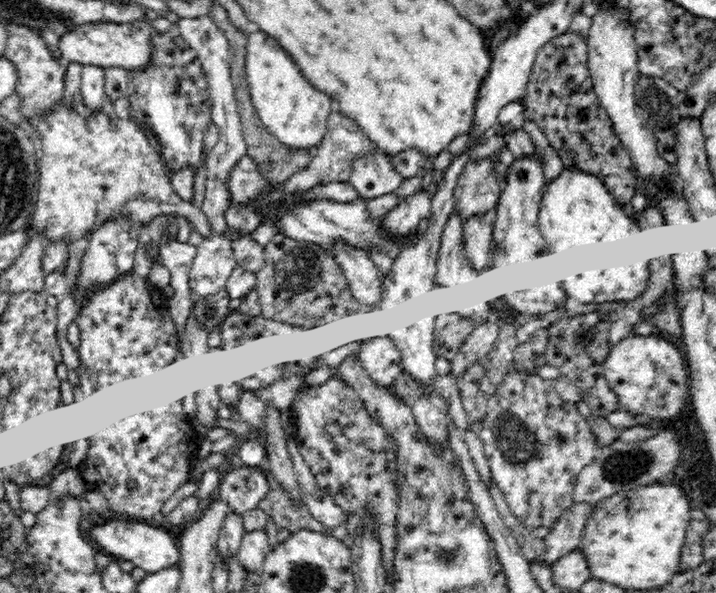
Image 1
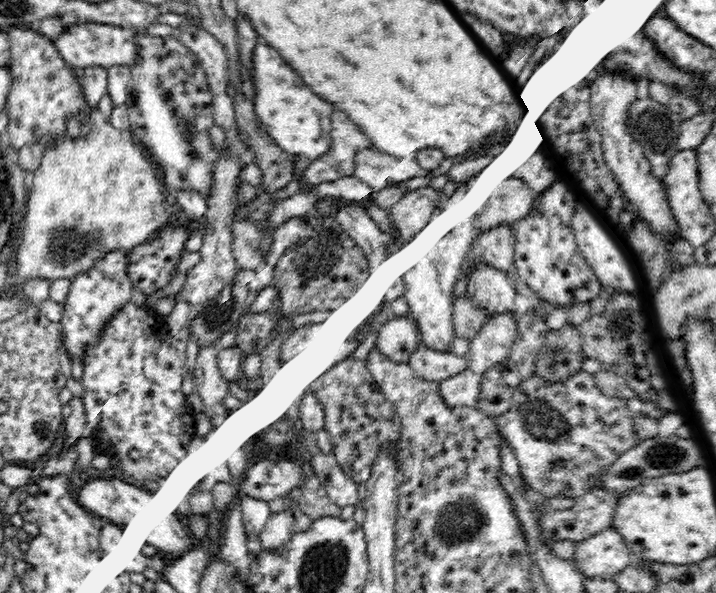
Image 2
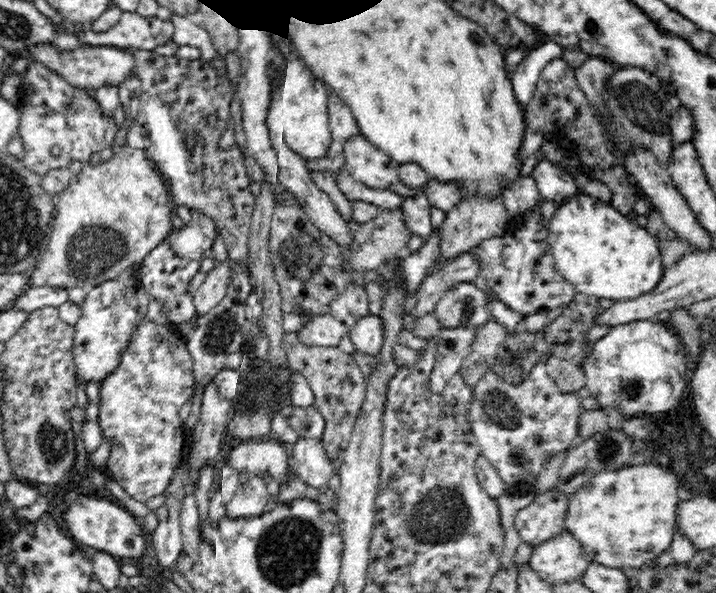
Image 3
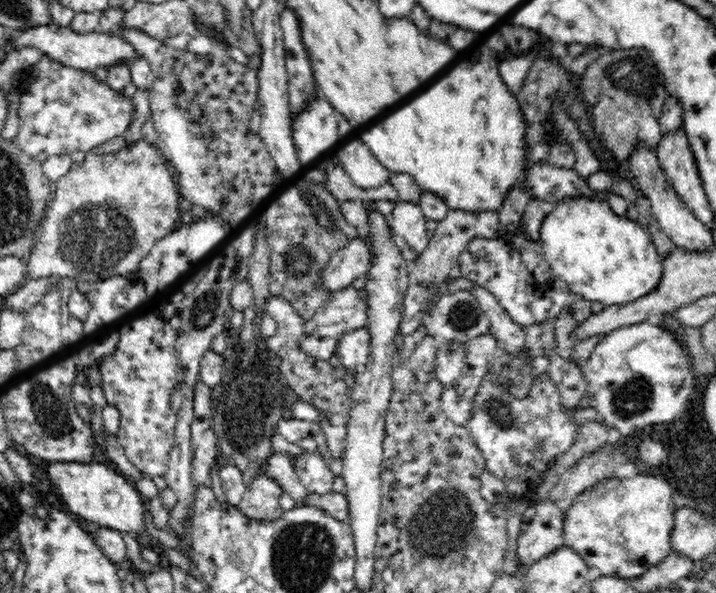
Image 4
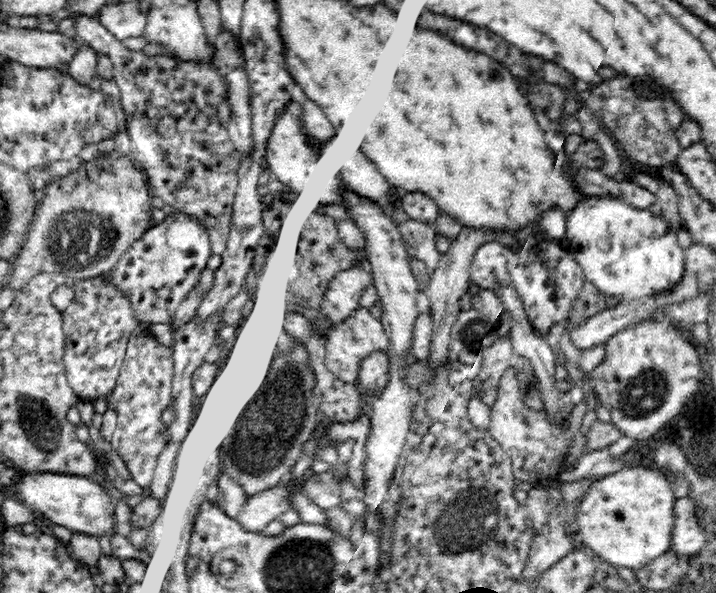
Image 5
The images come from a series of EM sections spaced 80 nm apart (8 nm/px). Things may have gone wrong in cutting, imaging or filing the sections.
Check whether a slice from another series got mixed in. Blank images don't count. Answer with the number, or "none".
none

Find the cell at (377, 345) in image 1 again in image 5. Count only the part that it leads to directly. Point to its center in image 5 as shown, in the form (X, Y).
(373, 374)

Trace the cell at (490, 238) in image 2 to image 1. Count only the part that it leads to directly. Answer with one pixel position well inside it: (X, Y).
(479, 230)

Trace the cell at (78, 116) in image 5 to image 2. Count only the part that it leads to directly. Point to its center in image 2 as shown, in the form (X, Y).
(44, 93)

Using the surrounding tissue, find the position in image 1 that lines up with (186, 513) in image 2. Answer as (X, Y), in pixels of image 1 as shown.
(166, 525)

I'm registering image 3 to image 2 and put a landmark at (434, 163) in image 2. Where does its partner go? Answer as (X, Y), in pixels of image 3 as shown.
(417, 178)

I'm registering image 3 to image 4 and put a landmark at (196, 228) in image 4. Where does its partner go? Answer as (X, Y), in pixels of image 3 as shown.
(182, 229)

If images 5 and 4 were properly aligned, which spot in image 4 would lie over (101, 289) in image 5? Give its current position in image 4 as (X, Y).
(122, 295)

